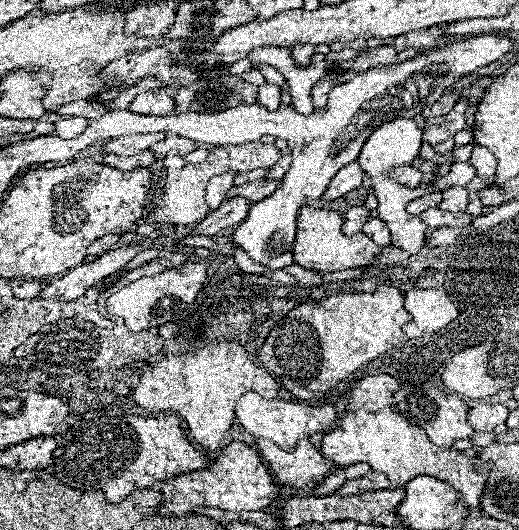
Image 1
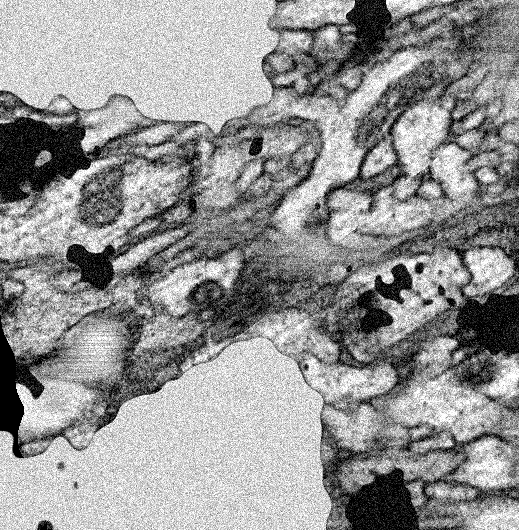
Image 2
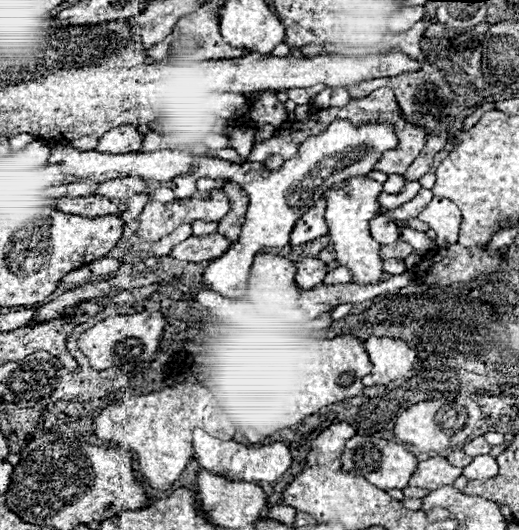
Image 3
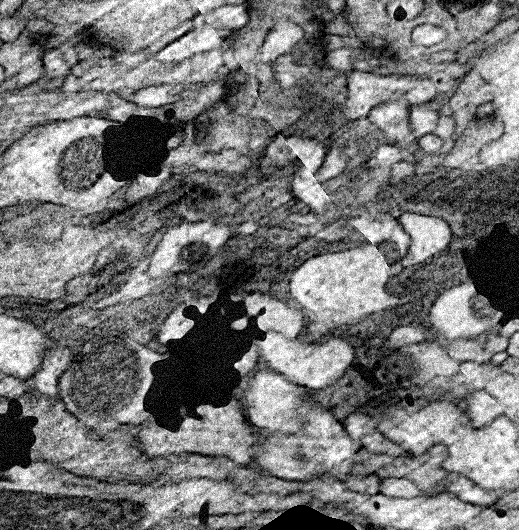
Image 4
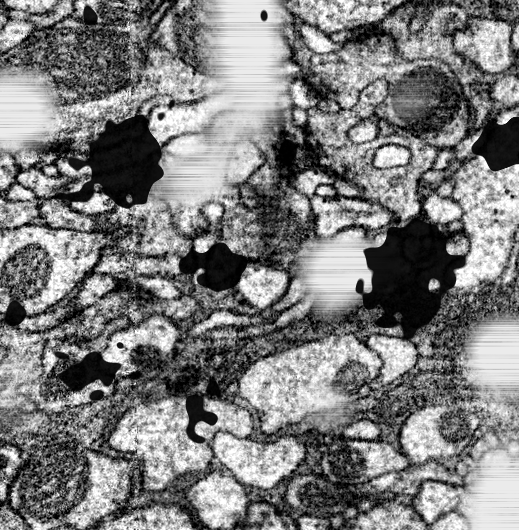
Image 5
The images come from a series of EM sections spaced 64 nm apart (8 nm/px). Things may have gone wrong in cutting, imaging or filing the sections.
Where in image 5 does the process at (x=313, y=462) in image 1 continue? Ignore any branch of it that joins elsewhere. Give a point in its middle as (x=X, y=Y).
(x=222, y=503)

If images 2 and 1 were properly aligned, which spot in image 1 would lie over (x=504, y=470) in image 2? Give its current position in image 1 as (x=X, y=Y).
(x=438, y=512)

